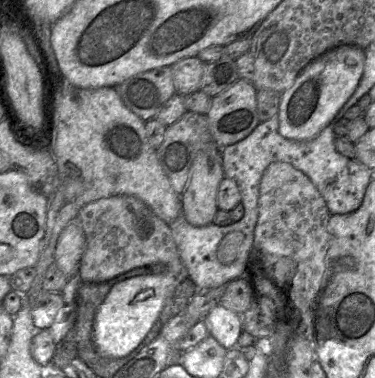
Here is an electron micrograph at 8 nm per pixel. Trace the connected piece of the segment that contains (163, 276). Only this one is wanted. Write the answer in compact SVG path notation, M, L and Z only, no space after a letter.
M168 270L160 274L138 275L114 284L94 317L93 340L98 352L105 357L118 358L133 351L151 330L166 300L173 296L176 287L177 279Z

